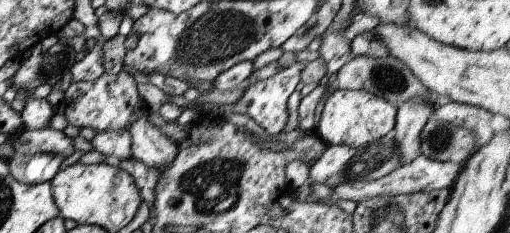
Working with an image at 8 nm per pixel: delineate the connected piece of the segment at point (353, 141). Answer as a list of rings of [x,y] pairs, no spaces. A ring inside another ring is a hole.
[[[335,89],[324,101],[317,126],[313,132],[327,146],[344,145],[358,148],[373,143],[394,128],[396,107],[381,96],[365,90]]]

